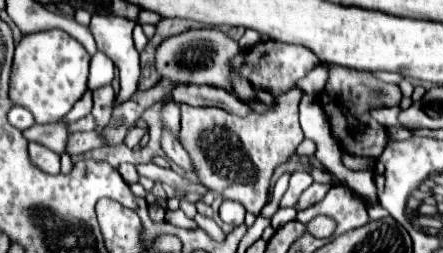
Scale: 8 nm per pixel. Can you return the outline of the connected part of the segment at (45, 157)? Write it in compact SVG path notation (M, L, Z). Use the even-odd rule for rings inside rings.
M29 144L29 158L35 168L39 168L45 174L59 174L59 154L51 152L49 148L43 148L41 144Z

